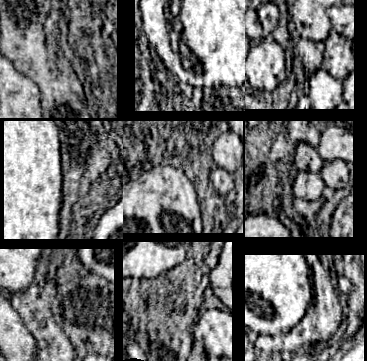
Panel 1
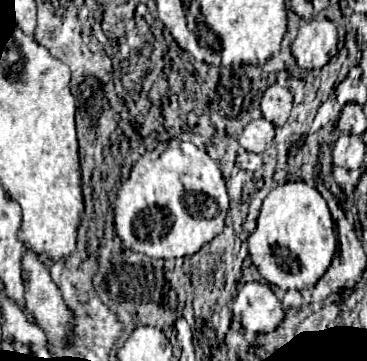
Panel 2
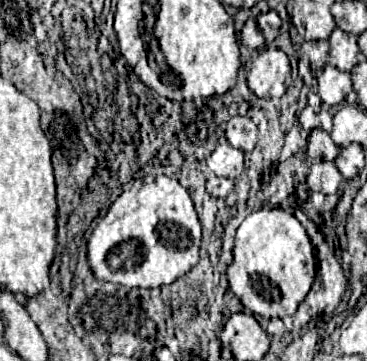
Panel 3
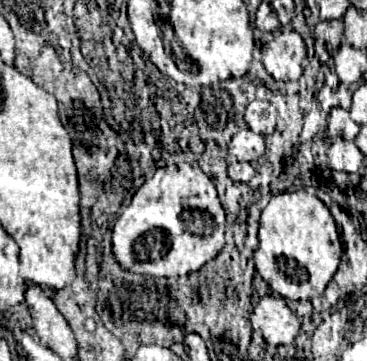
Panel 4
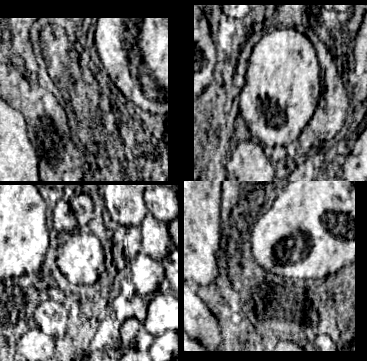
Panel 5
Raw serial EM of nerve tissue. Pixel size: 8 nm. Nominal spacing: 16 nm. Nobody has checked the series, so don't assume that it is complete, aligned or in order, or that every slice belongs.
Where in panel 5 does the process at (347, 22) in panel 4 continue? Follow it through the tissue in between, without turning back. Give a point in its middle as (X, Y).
(156, 243)

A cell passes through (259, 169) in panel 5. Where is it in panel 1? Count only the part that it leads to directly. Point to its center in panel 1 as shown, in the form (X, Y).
(217, 329)

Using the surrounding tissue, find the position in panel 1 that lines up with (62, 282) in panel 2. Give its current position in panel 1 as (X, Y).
(22, 310)

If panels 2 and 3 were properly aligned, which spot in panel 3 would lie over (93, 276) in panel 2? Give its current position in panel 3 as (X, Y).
(68, 309)

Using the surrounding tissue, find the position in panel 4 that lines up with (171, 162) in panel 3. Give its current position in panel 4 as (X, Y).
(192, 149)

